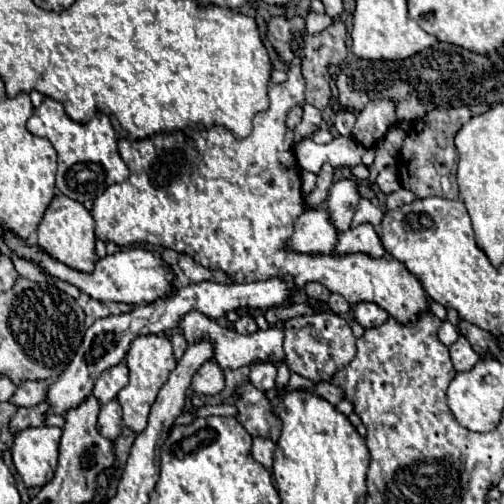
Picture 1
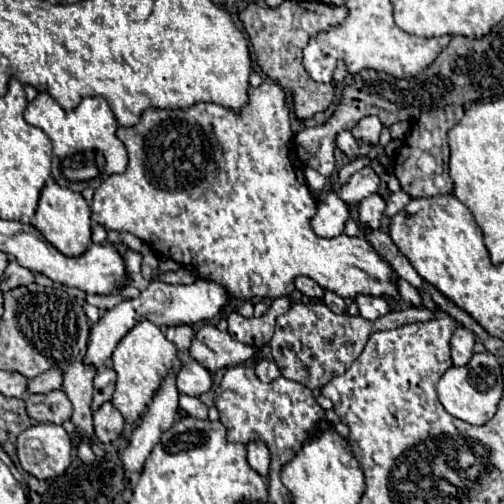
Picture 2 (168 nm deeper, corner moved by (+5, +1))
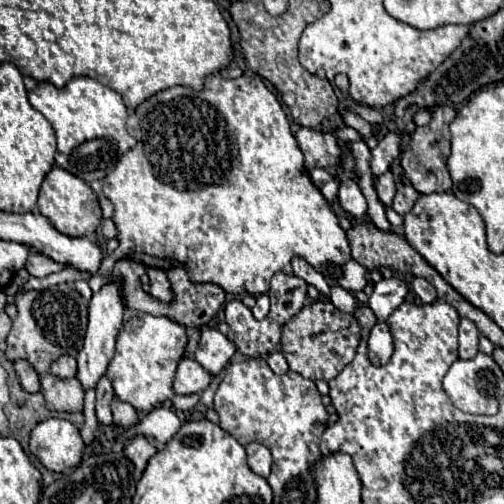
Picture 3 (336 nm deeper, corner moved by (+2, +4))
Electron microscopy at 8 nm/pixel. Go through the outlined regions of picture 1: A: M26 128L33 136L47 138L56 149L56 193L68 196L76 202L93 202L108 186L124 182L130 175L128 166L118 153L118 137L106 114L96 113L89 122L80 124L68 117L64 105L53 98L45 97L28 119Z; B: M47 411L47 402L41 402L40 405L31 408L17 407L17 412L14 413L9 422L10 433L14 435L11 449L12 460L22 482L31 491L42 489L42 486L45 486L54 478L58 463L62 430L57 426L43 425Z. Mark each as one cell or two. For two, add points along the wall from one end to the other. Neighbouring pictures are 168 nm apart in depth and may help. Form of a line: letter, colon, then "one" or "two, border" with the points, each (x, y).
A: one
B: two, border (43, 425), (26, 427), (14, 435)

